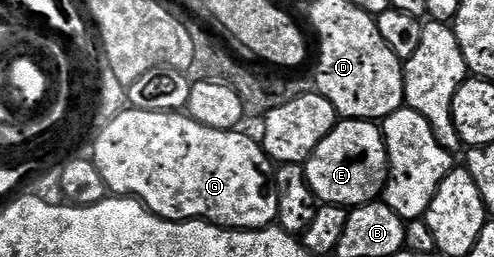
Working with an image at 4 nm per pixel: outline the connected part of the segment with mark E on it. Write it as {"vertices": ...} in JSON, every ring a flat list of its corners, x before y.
{"vertices":[[342,119,338,126,330,130,328,137,316,145,312,157,306,160,304,166,306,180,323,204,334,203,338,207,353,209,361,203,375,202,383,194,388,174,386,138,382,136,381,126,369,119]]}

